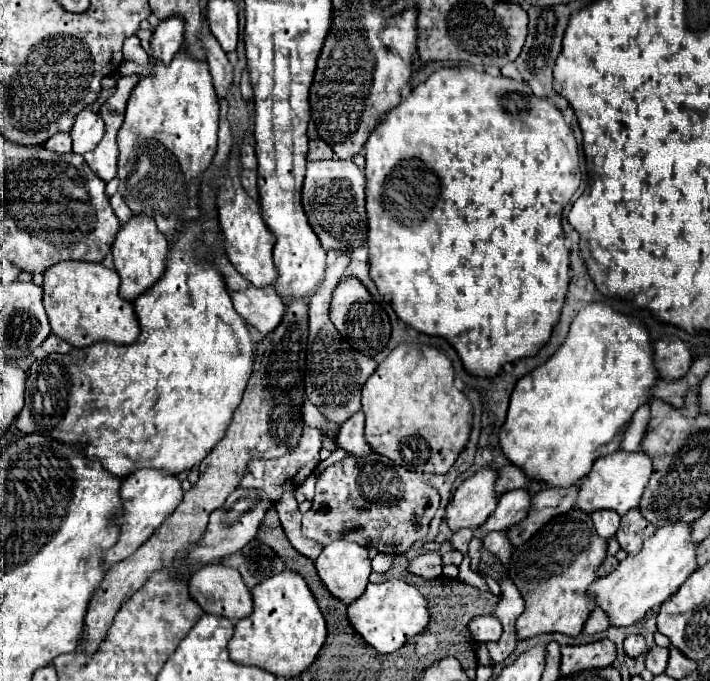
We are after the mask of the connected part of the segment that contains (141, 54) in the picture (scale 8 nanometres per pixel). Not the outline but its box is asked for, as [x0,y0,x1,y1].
[124,37,150,65]

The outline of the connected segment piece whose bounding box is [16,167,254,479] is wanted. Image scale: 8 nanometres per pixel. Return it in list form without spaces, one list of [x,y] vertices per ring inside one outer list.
[[[210,167],[204,173],[200,197],[202,217],[178,231],[176,241],[172,241],[164,277],[134,301],[136,317],[140,321],[136,343],[120,347],[102,341],[82,349],[72,347],[66,355],[52,353],[46,359],[34,361],[26,379],[26,403],[16,419],[16,429],[20,433],[42,433],[60,443],[84,447],[88,459],[94,455],[106,471],[120,479],[146,467],[160,469],[168,475],[190,471],[224,437],[232,415],[242,401],[254,363],[248,327],[234,311],[222,275],[204,257],[206,253],[222,255],[222,241],[214,247],[206,247],[198,241],[204,229],[220,233],[216,219],[208,219],[206,211],[214,197],[212,185],[220,185],[224,173],[226,167],[220,171]]]

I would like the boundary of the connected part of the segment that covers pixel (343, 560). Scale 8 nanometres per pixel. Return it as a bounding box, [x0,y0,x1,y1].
[316,541,372,605]

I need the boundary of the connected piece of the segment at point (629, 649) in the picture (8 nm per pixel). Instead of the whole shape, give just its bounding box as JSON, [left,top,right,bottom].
[624,635,646,657]

